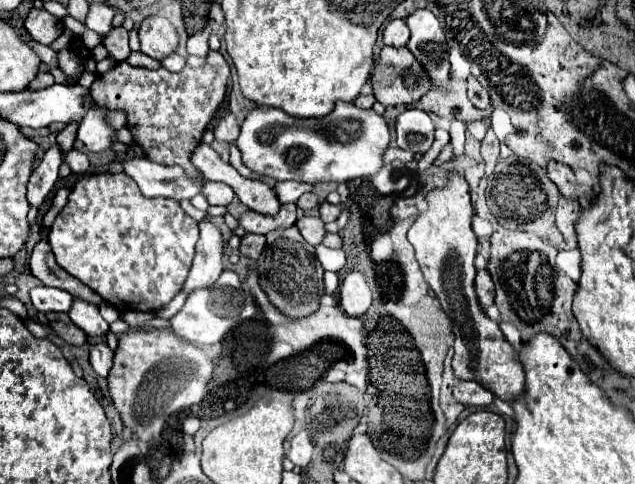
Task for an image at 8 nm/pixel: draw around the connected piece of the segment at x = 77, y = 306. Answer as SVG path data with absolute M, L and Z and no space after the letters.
M74 298L72 302L72 310L68 312L70 320L82 328L88 336L104 336L108 332L108 322L100 316L98 306L82 300L82 298Z

